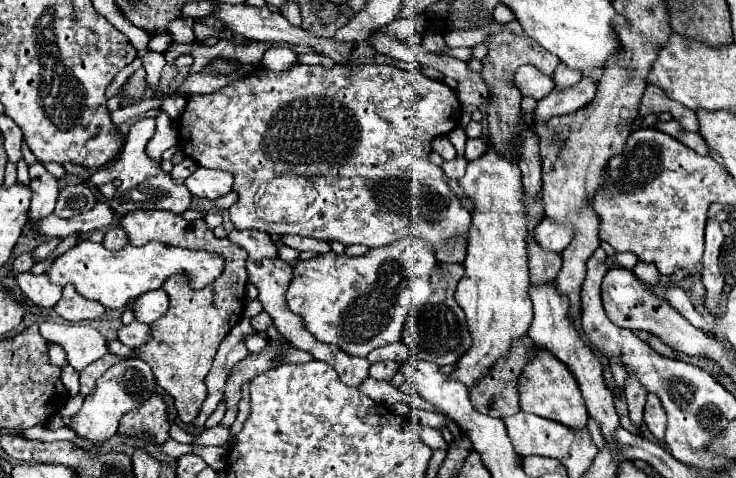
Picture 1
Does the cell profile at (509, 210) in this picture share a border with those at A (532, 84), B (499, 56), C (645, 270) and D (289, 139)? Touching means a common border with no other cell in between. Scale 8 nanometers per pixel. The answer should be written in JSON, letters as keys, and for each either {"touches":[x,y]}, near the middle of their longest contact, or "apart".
{"A":"apart","B":{"touches":[502,155]},"C":"apart","D":{"touches":[470,223]}}

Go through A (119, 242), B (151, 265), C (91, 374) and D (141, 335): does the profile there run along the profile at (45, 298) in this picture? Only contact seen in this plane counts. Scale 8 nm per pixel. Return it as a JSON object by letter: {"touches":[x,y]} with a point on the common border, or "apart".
{"A":"apart","B":{"touches":[52,282]},"C":"apart","D":"apart"}

